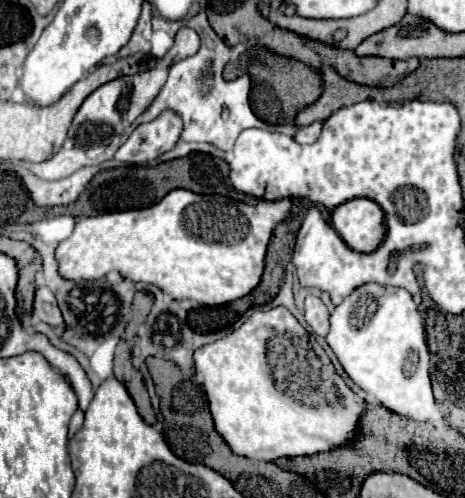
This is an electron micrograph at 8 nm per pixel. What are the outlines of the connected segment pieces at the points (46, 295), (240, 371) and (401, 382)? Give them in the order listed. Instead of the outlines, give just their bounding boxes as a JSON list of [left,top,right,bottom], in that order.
[[33,286,61,328],[193,306,363,460],[327,284,437,422]]

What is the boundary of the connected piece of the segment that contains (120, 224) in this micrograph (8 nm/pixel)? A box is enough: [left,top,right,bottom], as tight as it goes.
[55,190,291,306]

